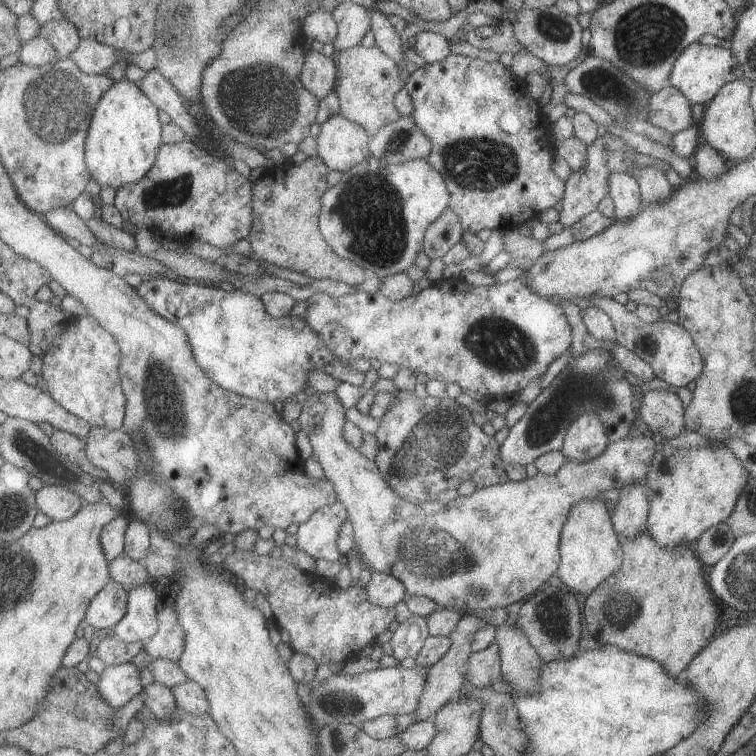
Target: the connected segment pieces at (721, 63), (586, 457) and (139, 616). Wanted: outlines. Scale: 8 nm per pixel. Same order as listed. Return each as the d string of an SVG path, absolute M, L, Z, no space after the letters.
M695 41L676 59L668 82L675 89L680 90L691 105L706 106L723 84L742 78L744 78L742 67L735 61L730 49Z
M579 416L569 427L561 450L571 461L586 462L600 456L610 444L599 416Z
M153 583L130 590L129 613L114 633L127 643L149 643L161 629L158 604L160 594Z

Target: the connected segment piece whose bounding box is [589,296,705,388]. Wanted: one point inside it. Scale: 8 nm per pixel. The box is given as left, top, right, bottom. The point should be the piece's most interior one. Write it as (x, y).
(668, 347)

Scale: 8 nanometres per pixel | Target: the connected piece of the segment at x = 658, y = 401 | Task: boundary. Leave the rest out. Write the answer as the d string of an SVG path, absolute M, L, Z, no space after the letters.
M666 389L648 391L640 405L640 417L646 426L670 440L685 431L685 408L677 394Z

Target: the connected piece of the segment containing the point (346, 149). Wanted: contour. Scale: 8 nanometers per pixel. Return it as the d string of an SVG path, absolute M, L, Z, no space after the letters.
M342 112L335 114L322 125L322 132L318 136L318 140L319 156L325 159L331 170L339 170L343 173L352 170L373 154L372 136L369 134L369 130L366 130L366 127L359 122L345 117Z

